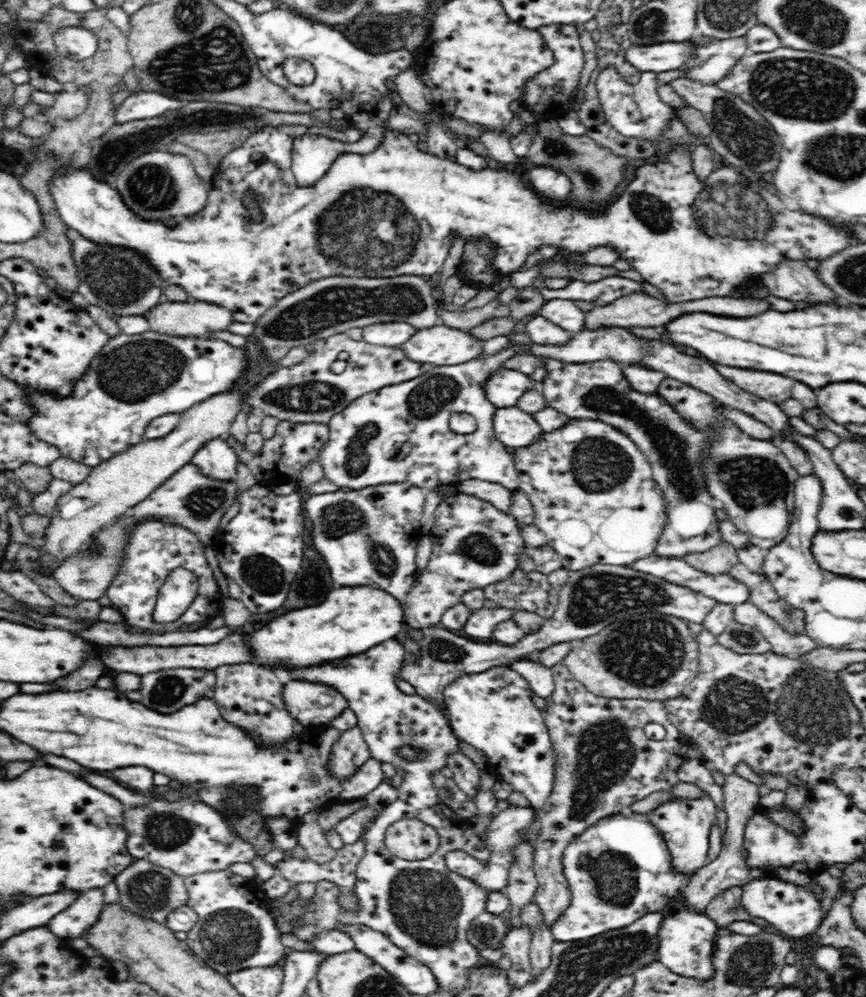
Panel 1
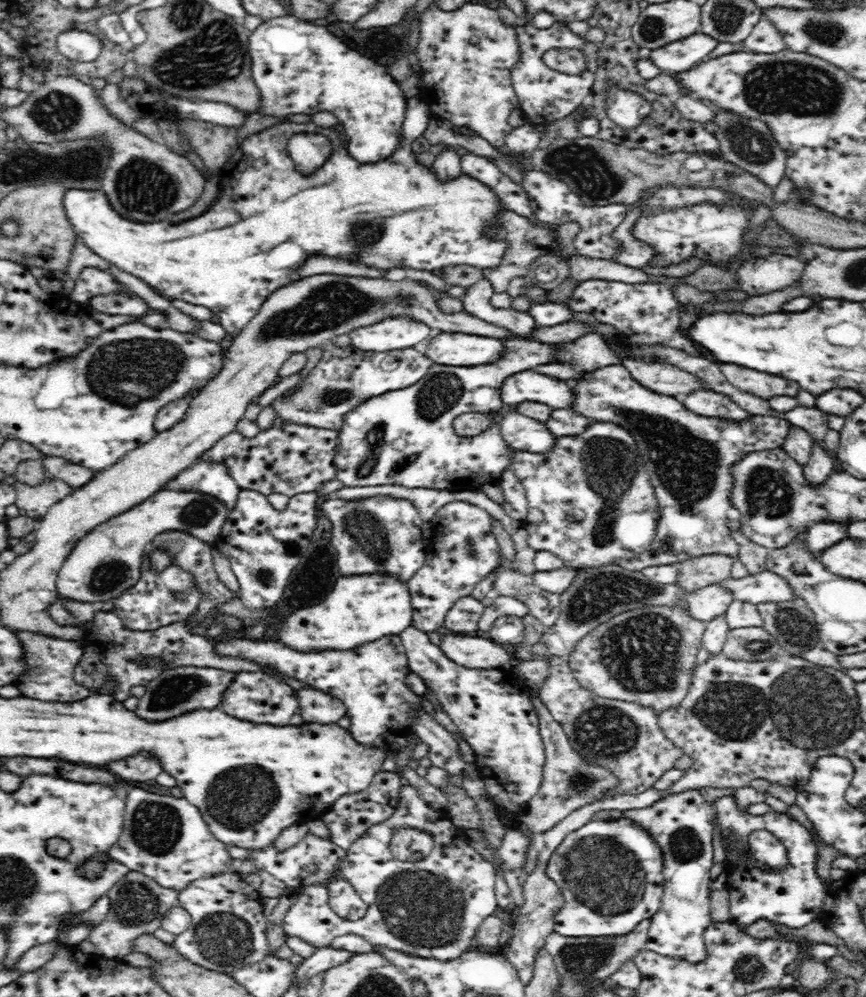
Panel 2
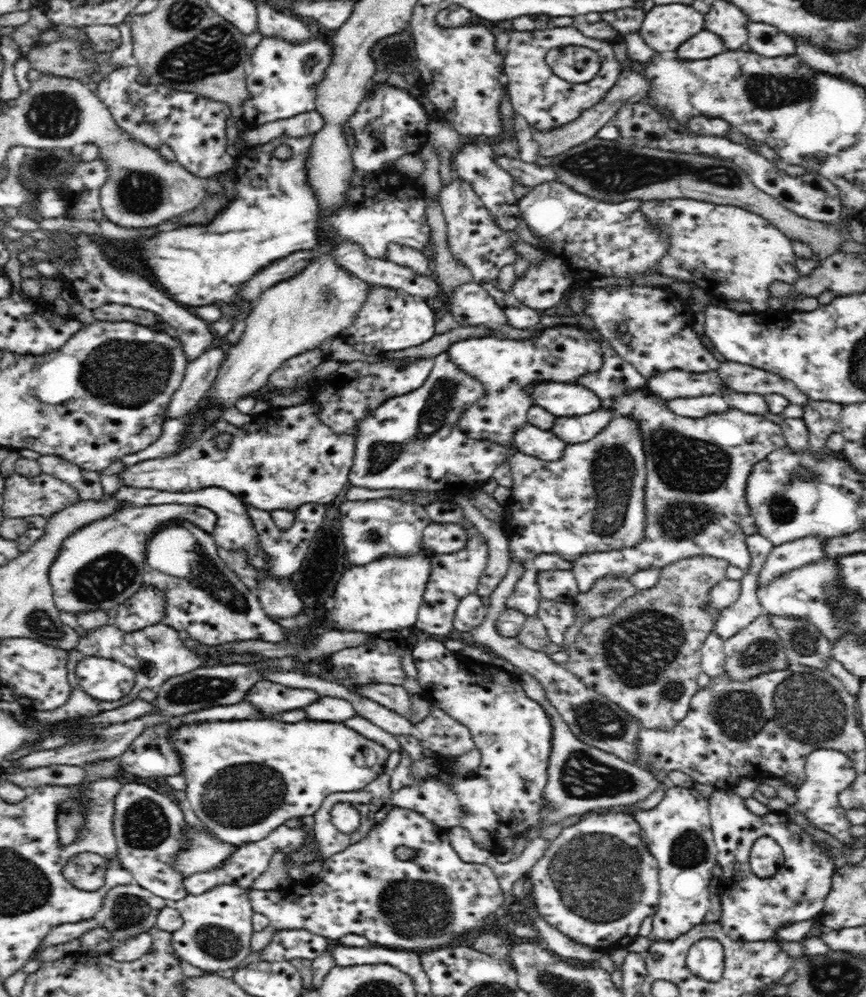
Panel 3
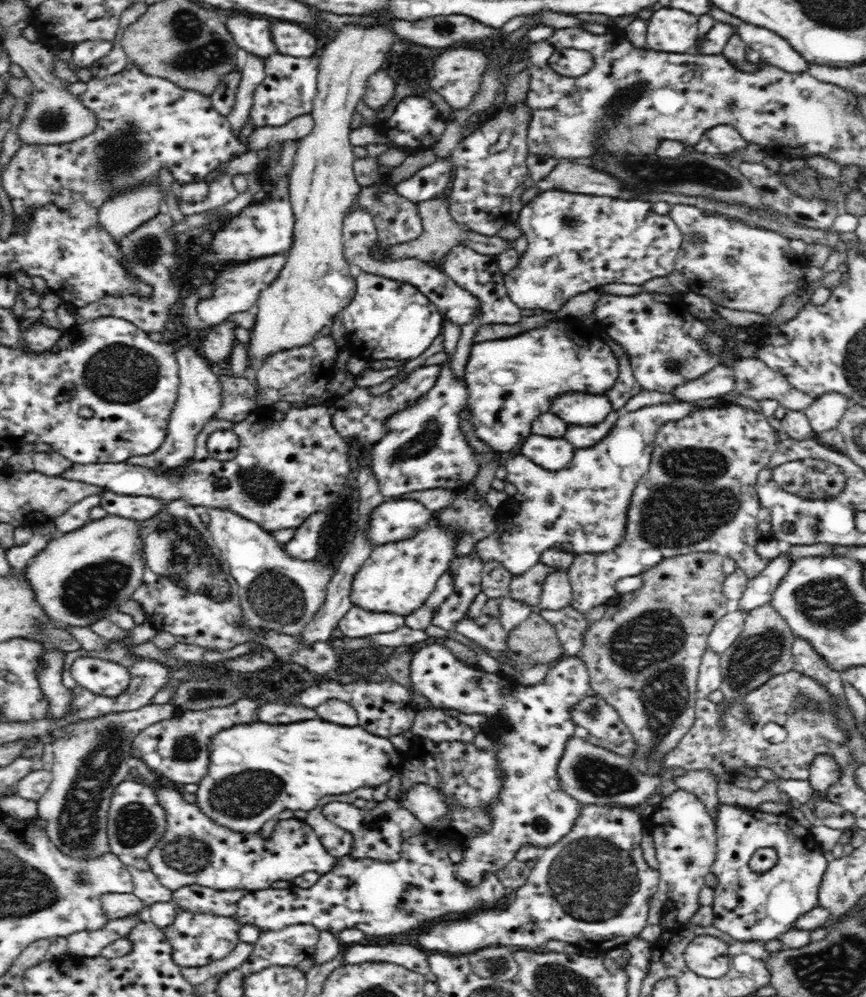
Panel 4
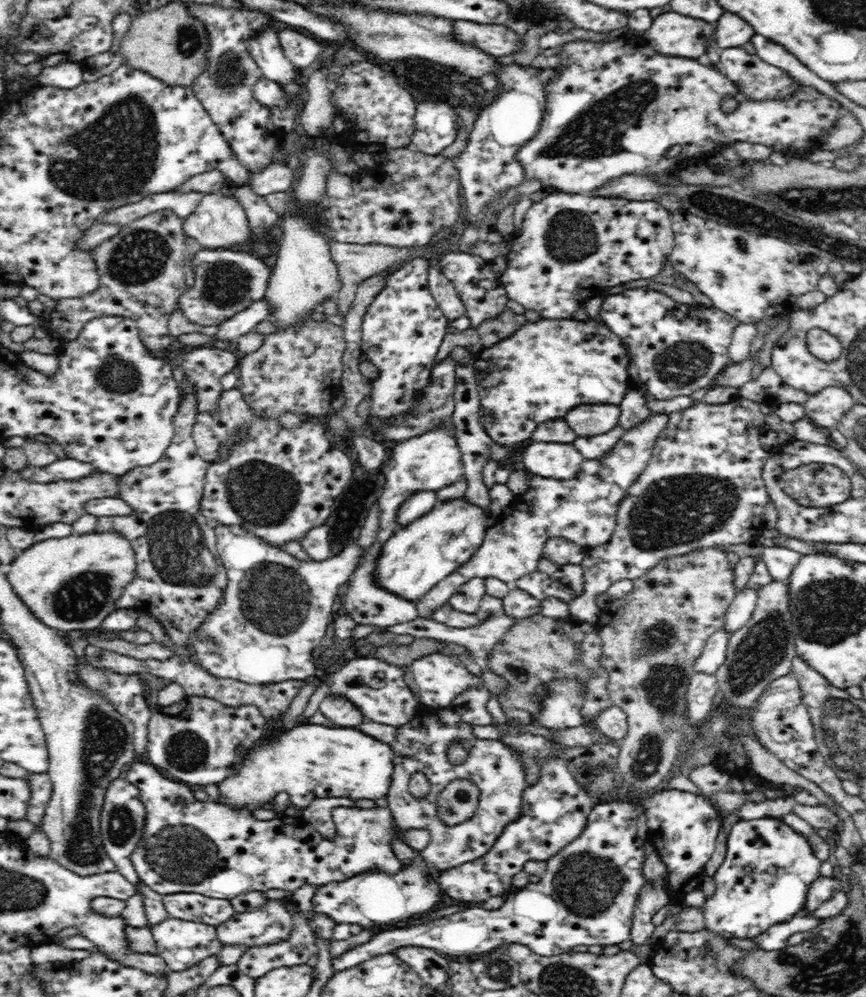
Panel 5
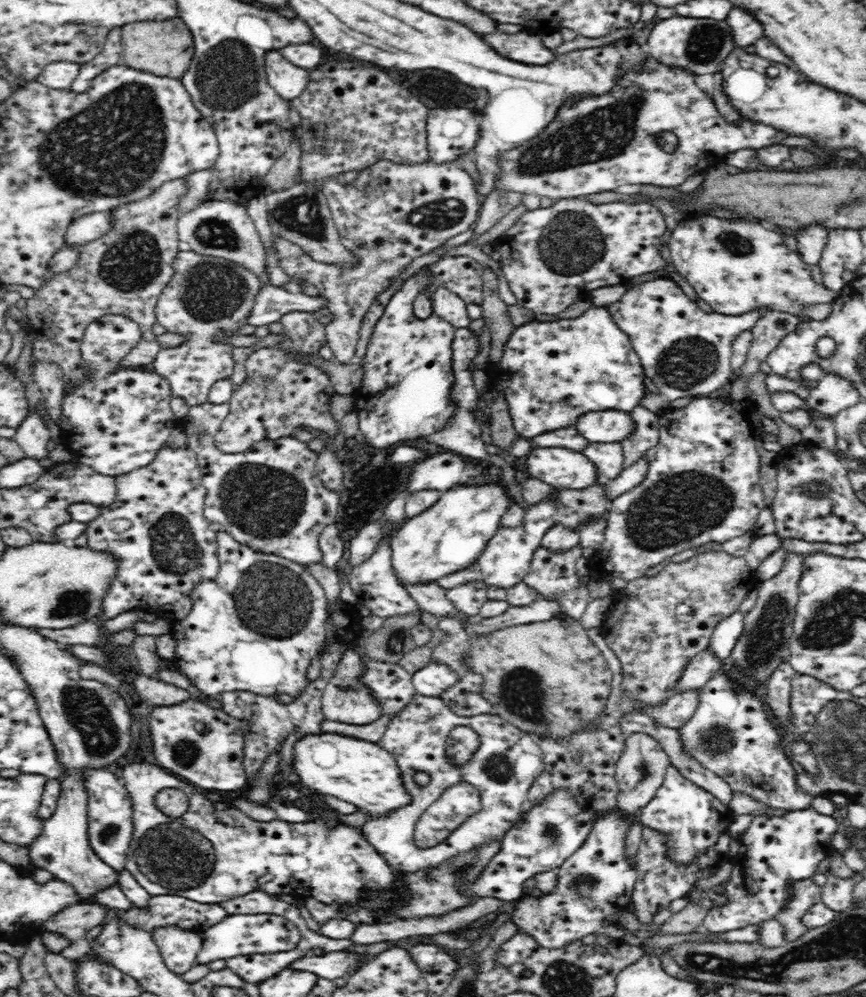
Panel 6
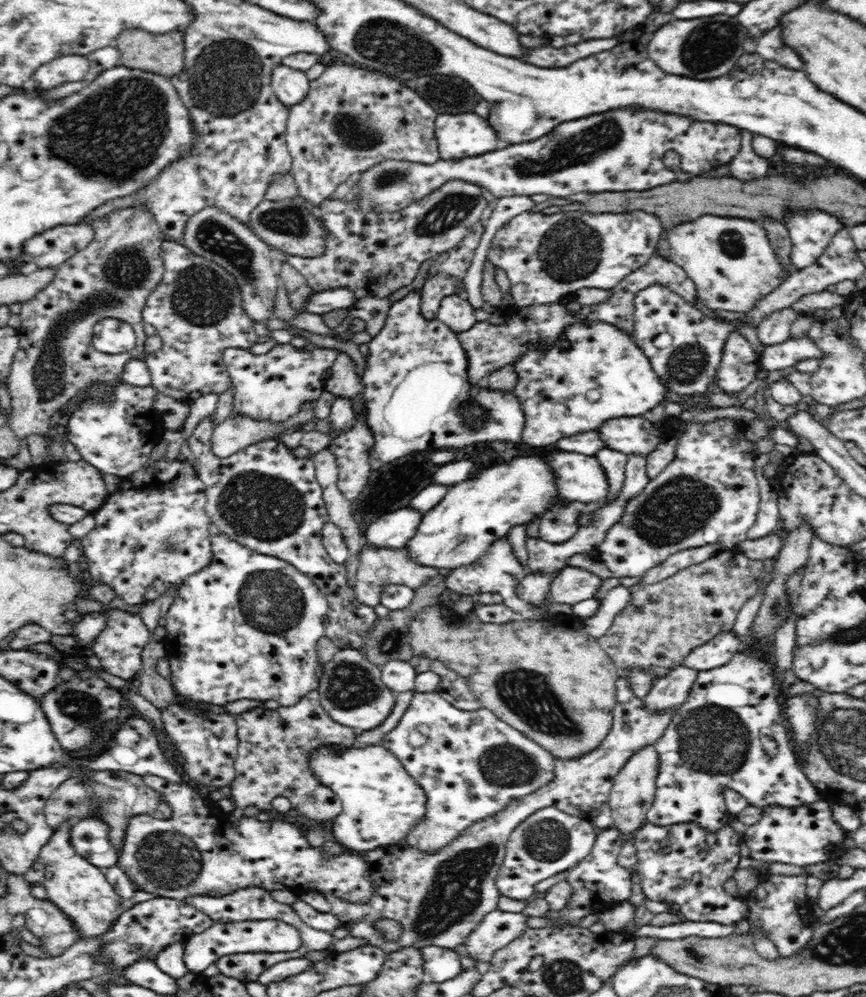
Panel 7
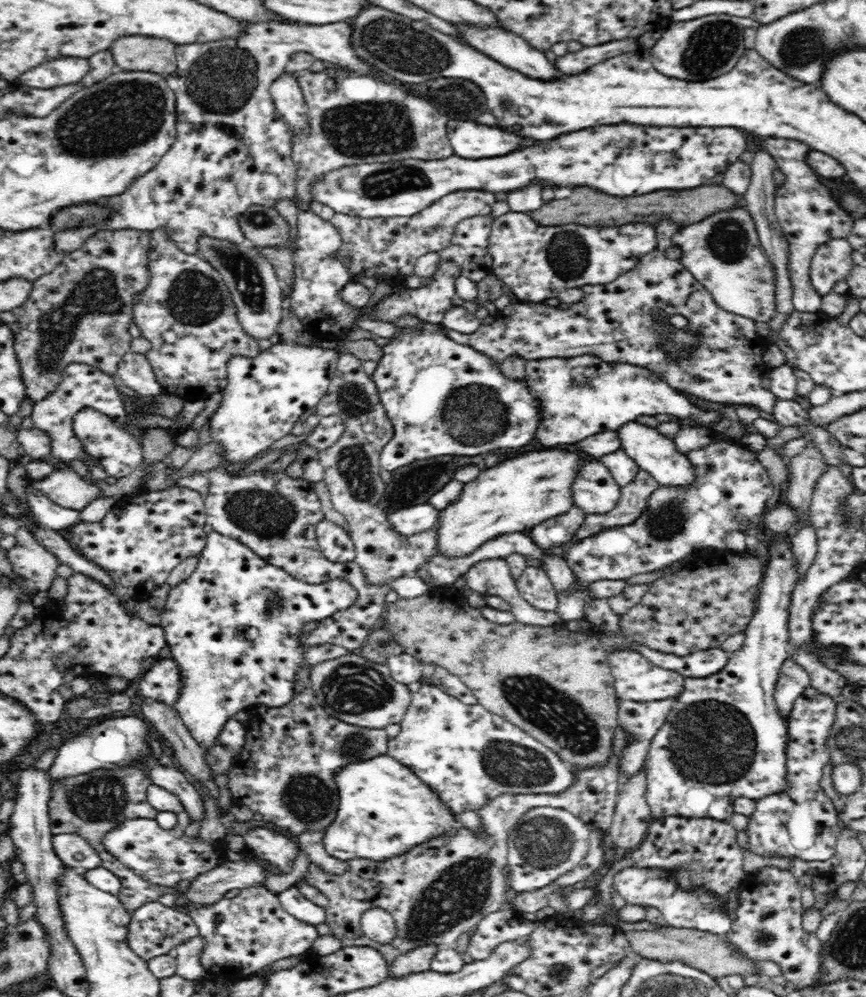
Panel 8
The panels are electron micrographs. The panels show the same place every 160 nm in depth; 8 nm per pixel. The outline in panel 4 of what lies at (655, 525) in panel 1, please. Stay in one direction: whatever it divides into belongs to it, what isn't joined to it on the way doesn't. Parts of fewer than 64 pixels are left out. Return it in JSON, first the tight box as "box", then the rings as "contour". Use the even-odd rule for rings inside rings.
{"box":[468,402,694,577],"contour":[[[683,402],[622,414],[604,440],[592,448],[575,450],[570,468],[560,472],[549,472],[521,454],[505,461],[506,481],[517,489],[508,501],[510,515],[499,524],[495,534],[477,543],[468,556],[478,557],[483,566],[490,561],[500,563],[515,577],[540,563],[542,554],[553,547],[574,555],[616,549],[625,538],[625,512],[630,496],[650,468],[656,434],[664,424],[681,420],[694,410],[691,404]]]}

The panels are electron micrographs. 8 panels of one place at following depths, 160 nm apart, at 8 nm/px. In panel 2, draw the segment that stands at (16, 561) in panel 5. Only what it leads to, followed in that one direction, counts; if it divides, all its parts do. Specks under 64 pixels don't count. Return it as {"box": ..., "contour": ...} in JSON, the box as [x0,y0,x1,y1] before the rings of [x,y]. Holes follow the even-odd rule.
{"box":[57,489,228,611],"contour":[[[160,489],[144,502],[110,518],[78,540],[73,552],[68,554],[59,568],[57,596],[59,600],[102,602],[101,611],[112,611],[115,605],[113,600],[140,580],[146,545],[152,542],[156,535],[166,530],[178,530],[203,542],[214,544],[228,513],[222,501],[206,493]]]}

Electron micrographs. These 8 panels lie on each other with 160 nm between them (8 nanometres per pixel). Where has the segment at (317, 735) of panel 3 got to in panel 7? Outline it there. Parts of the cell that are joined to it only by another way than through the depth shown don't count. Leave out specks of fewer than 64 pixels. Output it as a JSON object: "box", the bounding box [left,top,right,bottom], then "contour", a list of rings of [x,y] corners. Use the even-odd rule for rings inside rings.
{"box":[310,746,427,854],"contour":[[[380,746],[352,747],[336,751],[320,747],[310,759],[314,776],[330,787],[342,801],[342,812],[328,828],[332,840],[356,854],[404,842],[410,831],[425,817],[427,796],[408,774],[397,756]]]}

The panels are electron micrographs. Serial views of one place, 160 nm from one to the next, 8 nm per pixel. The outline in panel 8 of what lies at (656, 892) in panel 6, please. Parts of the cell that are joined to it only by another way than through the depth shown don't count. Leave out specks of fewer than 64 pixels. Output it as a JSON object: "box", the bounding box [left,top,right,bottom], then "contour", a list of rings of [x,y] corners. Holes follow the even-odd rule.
{"box":[630,817,746,899],"contour":[[[666,817],[653,819],[646,836],[637,849],[630,852],[633,866],[638,868],[663,868],[675,874],[682,889],[704,885],[708,891],[724,899],[731,889],[739,887],[746,877],[742,864],[743,851],[738,847],[738,830],[728,821],[718,819],[697,819]]]}

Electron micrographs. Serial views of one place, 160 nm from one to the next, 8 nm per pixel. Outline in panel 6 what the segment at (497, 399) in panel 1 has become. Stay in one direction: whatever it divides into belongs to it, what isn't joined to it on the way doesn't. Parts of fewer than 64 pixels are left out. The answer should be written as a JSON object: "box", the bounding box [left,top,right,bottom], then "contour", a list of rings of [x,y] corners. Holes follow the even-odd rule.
{"box":[575,410,636,444],"contour":[[[616,410],[584,414],[575,428],[590,443],[622,444],[636,434],[636,423],[630,414]]]}

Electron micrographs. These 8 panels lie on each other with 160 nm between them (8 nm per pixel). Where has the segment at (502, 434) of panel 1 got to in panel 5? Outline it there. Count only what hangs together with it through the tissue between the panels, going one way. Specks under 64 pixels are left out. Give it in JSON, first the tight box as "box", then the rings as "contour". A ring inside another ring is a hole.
{"box":[522,442,585,480],"contour":[[[530,442],[522,450],[526,471],[550,480],[574,480],[582,472],[585,458],[570,444]]]}

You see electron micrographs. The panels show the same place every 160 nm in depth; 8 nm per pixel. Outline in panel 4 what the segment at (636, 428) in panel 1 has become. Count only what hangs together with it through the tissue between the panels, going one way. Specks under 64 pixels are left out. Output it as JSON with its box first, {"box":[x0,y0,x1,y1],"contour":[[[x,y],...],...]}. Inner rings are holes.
{"box":[568,403,781,616],"contour":[[[725,403],[714,408],[695,409],[681,420],[664,424],[654,440],[650,468],[630,496],[625,512],[625,538],[612,551],[576,555],[568,568],[572,587],[569,605],[584,616],[590,614],[595,606],[605,604],[616,594],[615,584],[621,578],[638,576],[664,559],[692,552],[712,552],[722,558],[733,558],[749,579],[758,576],[770,560],[760,556],[757,550],[762,537],[758,529],[758,512],[762,506],[756,482],[758,474],[768,468],[772,455],[779,449],[781,444],[776,441],[776,431],[767,418],[740,405]]]}

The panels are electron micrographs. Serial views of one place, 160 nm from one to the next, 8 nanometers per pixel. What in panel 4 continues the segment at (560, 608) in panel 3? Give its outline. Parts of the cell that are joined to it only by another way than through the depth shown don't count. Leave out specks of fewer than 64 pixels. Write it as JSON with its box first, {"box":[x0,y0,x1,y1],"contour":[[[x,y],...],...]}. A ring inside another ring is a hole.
{"box":[539,605,591,656],"contour":[[[570,605],[560,610],[539,611],[544,620],[551,622],[556,629],[558,638],[562,642],[566,656],[574,656],[580,652],[587,630],[591,625],[586,617]]]}

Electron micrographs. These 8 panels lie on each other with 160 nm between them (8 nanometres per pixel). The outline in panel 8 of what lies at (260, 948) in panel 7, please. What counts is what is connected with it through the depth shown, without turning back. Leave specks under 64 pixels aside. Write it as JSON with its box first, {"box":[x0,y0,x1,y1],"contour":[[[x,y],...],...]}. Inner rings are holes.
{"box":[173,937,206,981],"contour":[[[194,937],[180,944],[173,951],[177,959],[176,975],[192,981],[201,981],[205,978],[206,970],[200,965],[199,955],[203,950],[202,937]]]}

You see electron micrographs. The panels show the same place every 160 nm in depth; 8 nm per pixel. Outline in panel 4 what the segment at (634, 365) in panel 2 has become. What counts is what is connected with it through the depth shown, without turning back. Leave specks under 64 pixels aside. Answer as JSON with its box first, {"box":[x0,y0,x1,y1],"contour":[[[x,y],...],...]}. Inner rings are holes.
{"box":[673,364,734,403],"contour":[[[720,364],[710,372],[678,386],[674,389],[673,395],[680,401],[692,403],[708,398],[725,398],[734,393],[734,369]]]}

